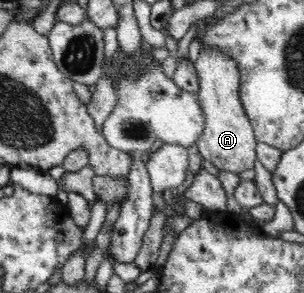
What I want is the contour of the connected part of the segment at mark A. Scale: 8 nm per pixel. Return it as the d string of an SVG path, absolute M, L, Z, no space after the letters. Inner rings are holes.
M203 44L194 66L200 80L200 90L195 94L205 114L205 127L197 139L197 149L204 159L223 171L236 174L245 169L253 169L258 139L240 100L240 75L235 61L230 55Z

